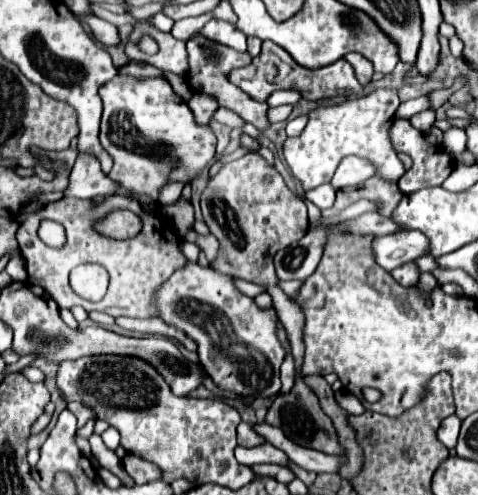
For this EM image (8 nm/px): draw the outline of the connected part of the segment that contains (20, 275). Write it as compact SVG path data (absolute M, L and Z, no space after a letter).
M15 256L9 260L5 272L11 276L13 282L21 282L21 280L27 280L27 270L25 270L25 260L21 256Z

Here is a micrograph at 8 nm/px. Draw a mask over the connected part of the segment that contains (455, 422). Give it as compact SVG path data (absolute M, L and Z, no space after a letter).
M453 414L449 418L445 418L445 422L441 422L439 430L437 430L437 438L443 442L443 446L447 450L453 450L457 444L457 436L459 436L459 428L461 428L461 420Z

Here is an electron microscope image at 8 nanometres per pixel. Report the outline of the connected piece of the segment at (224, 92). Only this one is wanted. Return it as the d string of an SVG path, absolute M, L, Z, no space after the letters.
M195 36L191 40L187 40L187 52L189 52L189 68L185 72L185 80L189 84L189 88L193 92L199 92L199 94L207 94L211 98L217 98L219 106L223 108L229 108L233 112L237 112L245 122L253 124L257 130L265 132L271 122L267 118L267 112L269 112L269 104L267 102L255 102L249 94L245 94L241 88L237 88L231 80L229 80L229 72L235 68L243 68L243 66L249 66L253 62L253 58L245 52L237 52L229 46L223 46L219 42L213 42L205 36Z

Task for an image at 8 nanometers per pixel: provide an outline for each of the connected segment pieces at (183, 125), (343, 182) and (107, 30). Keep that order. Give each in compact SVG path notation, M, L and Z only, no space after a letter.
M117 74L113 80L105 82L99 88L103 100L103 118L101 118L101 146L113 158L113 168L109 178L119 184L119 188L129 190L135 200L149 196L153 202L159 200L159 192L169 182L191 184L203 174L203 168L215 158L215 134L207 126L199 126L187 102L177 96L171 84L165 78L137 78L129 74Z
M345 156L331 180L331 186L335 190L341 190L343 186L349 186L349 184L363 184L375 174L377 174L377 166L373 162L359 156Z
M77 16L79 20L85 20L93 32L93 36L105 44L105 46L119 46L121 44L121 38L119 38L119 32L113 24L101 20L101 18L95 18L95 16Z

